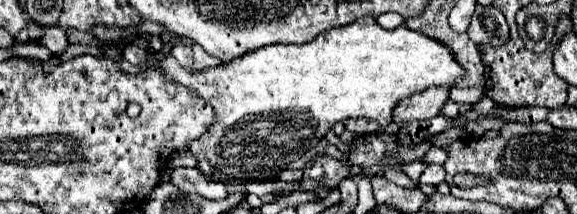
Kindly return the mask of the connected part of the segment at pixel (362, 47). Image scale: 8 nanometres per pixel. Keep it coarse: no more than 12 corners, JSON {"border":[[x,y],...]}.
{"border":[[374,17],[196,73],[196,159],[278,179],[334,123],[454,87],[448,47]]}

